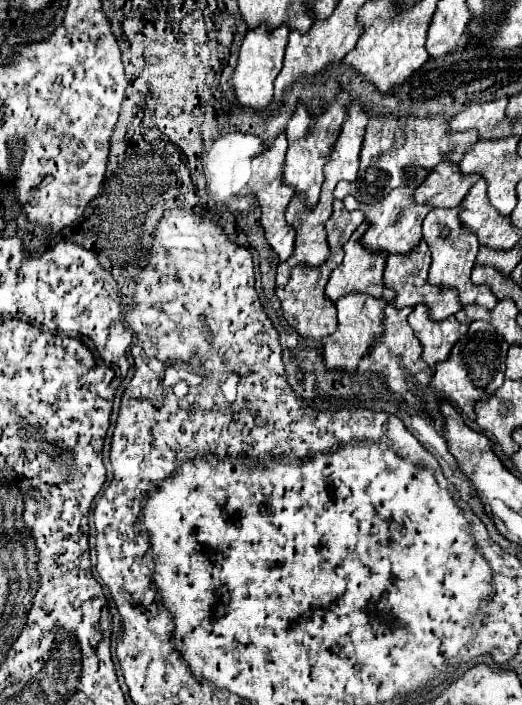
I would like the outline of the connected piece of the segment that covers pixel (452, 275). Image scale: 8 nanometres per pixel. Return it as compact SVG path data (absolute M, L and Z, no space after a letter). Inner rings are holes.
M434 208L426 216L426 220L422 224L422 230L424 230L424 240L428 242L430 252L432 252L430 282L434 286L442 286L442 288L456 288L458 294L460 294L462 306L466 306L466 304L482 304L482 306L492 310L496 306L496 302L498 302L494 292L488 286L480 288L480 286L472 284L472 280L470 280L470 272L472 272L472 266L474 266L480 244L478 244L476 234L470 228L466 228L466 226L462 228L460 208Z

